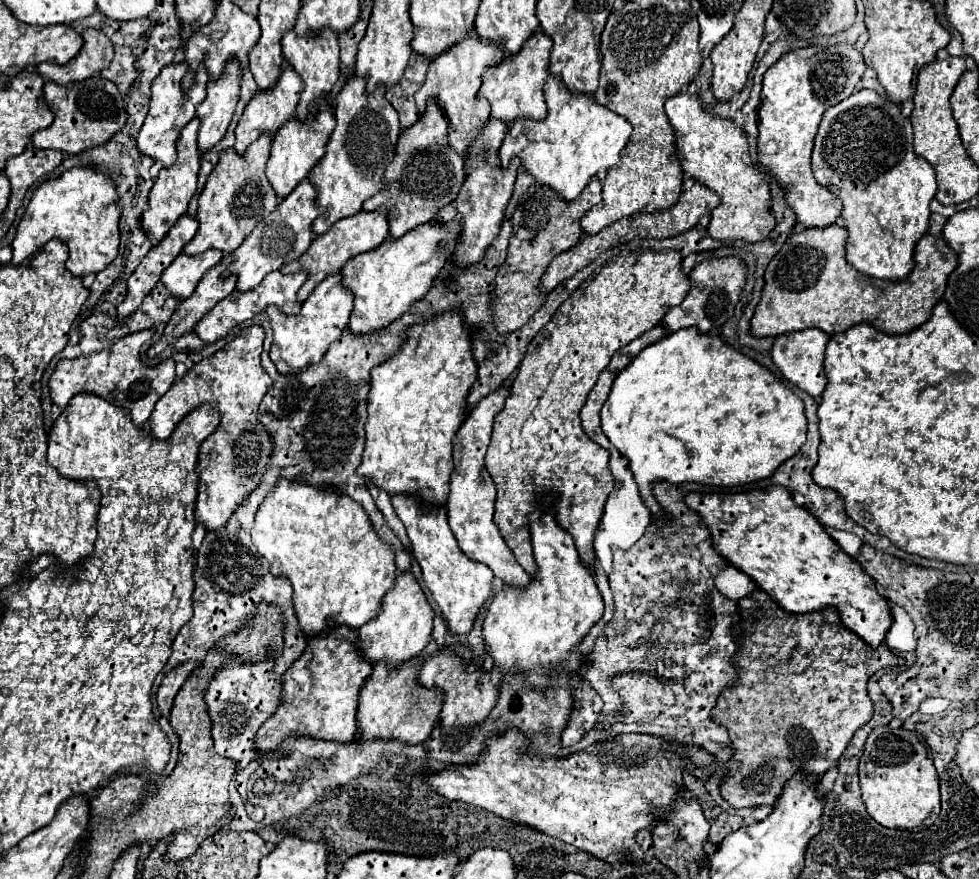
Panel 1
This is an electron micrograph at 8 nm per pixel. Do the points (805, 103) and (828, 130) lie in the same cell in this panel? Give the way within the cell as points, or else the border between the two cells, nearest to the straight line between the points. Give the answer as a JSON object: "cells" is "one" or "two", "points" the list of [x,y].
{"cells":"two","points":[[811,166],[814,140],[825,111],[851,96]]}

